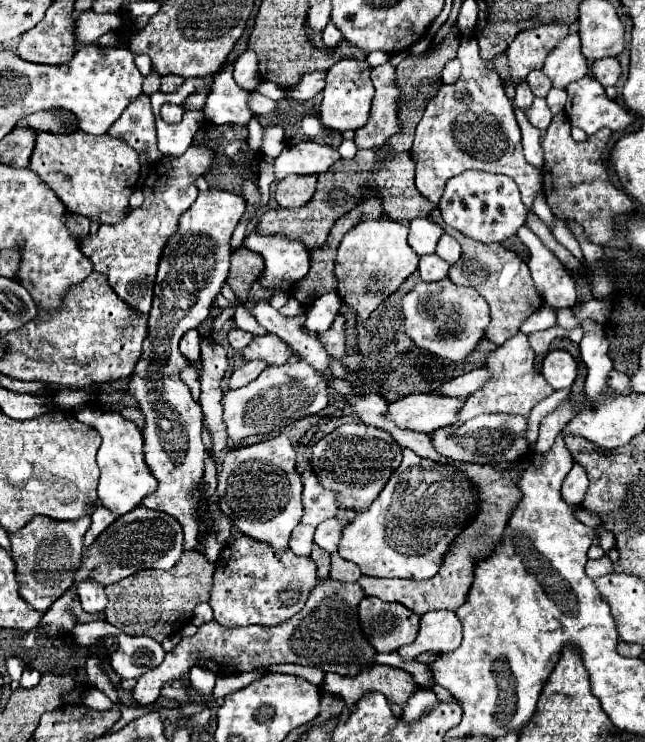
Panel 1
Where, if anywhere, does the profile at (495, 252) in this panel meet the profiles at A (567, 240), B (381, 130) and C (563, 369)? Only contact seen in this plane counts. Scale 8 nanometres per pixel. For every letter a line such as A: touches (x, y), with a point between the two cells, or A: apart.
A: apart
B: apart
C: apart

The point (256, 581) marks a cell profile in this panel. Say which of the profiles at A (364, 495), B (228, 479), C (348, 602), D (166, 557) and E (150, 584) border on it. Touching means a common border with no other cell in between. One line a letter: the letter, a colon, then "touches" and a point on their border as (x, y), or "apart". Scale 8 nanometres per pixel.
A: apart
B: touches (264, 544)
C: touches (267, 625)
D: apart
E: touches (211, 583)

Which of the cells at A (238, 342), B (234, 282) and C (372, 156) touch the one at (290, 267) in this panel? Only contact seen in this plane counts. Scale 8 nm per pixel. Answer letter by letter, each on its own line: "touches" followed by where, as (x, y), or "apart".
A: apart
B: touches (258, 253)
C: touches (284, 237)

